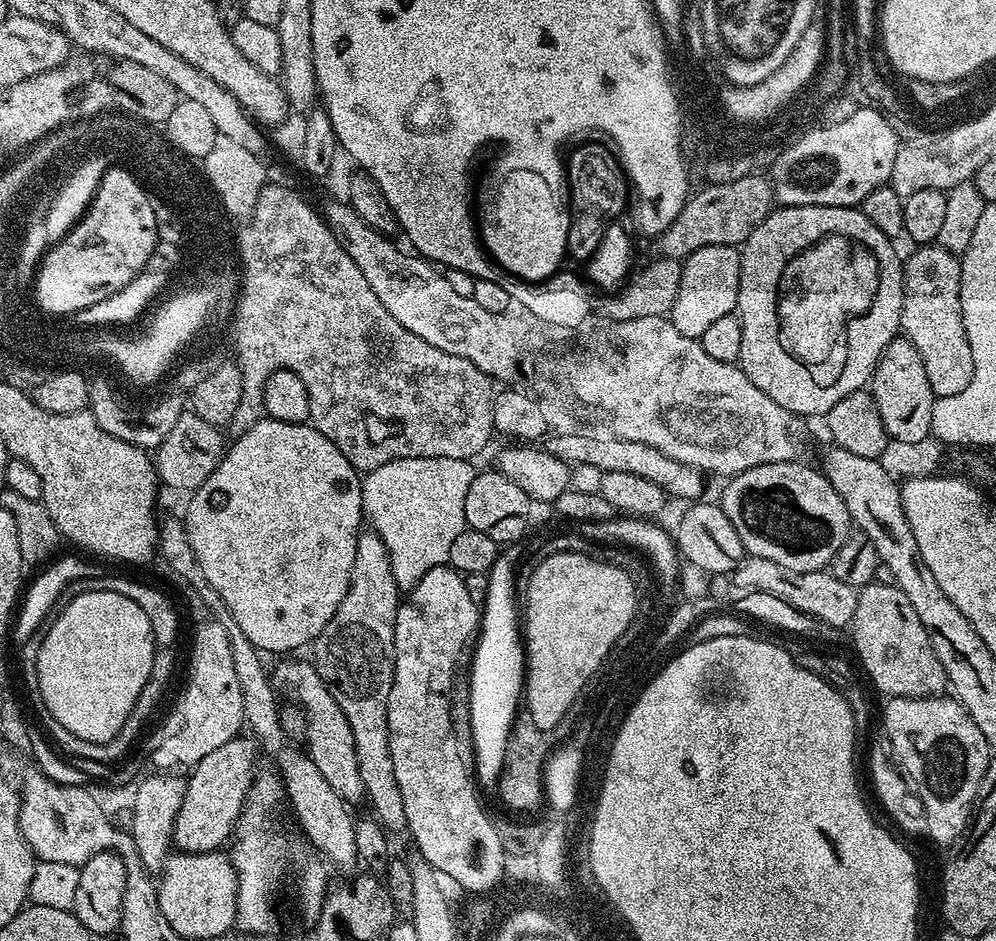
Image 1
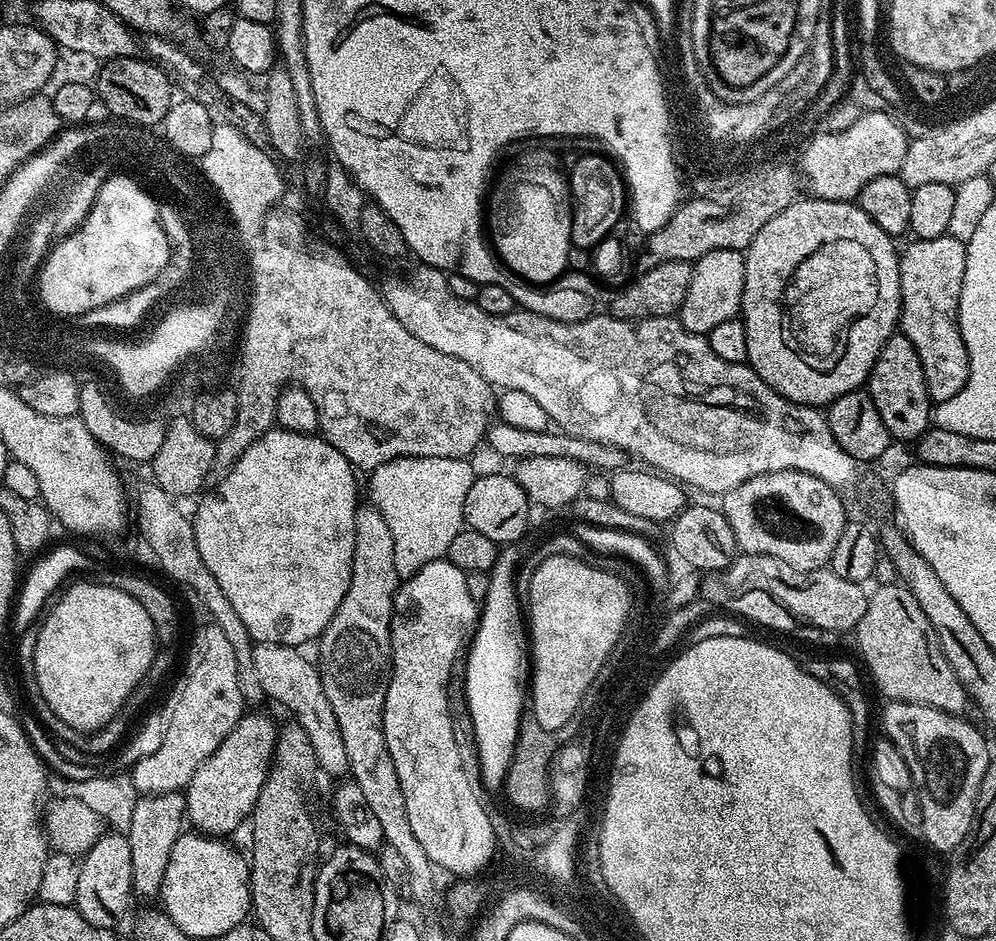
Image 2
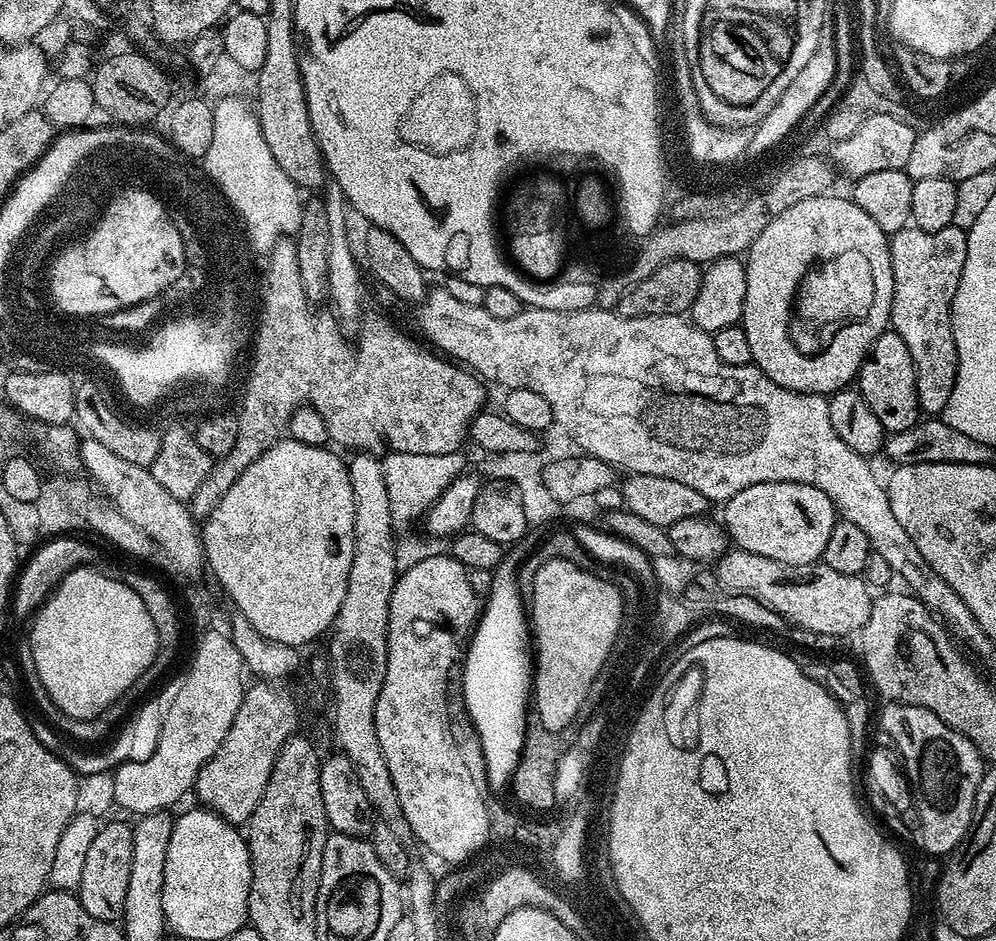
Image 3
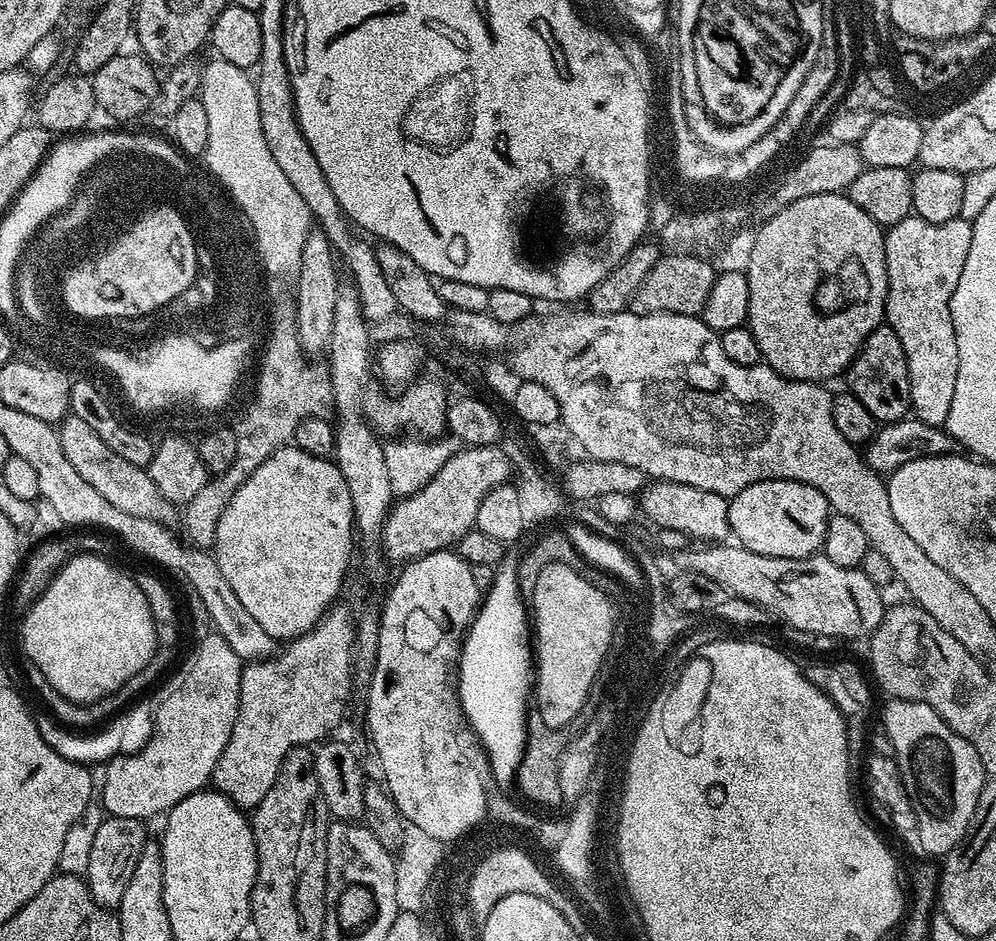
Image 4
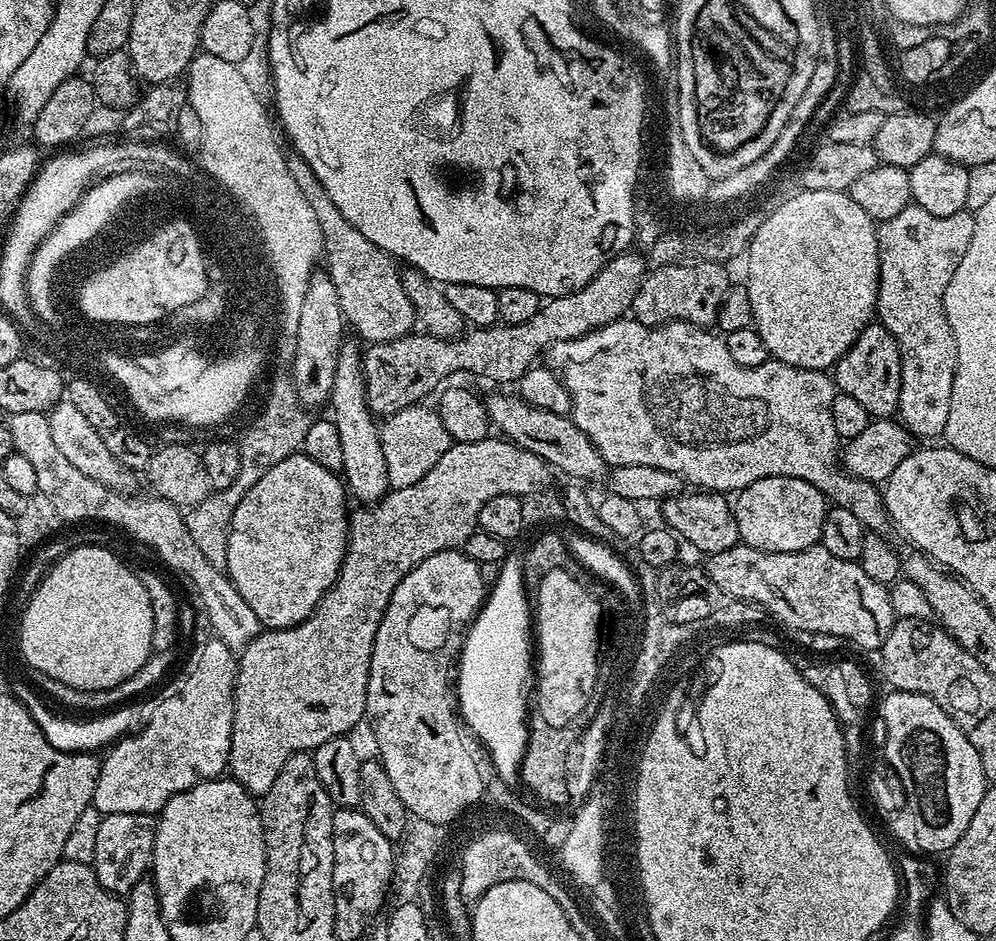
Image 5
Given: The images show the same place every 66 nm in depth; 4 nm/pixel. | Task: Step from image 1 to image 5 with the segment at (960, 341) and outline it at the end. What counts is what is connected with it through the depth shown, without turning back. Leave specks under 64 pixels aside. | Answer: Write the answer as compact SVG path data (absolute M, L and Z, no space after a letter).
M911 203L902 214L894 214L894 218L883 221L877 227L878 258L880 259L880 289L876 299L876 316L879 323L898 342L900 361L902 362L902 394L898 419L913 437L943 437L946 430L946 418L950 418L950 390L954 390L954 374L956 373L956 343L954 330L950 330L950 322L946 318L946 286L950 286L950 278L954 278L954 270L958 270L958 262L966 254L966 246L970 246L970 238L974 238L975 215L965 210L958 214L950 214L946 218L938 218L938 214L930 214L930 210L922 210Z

